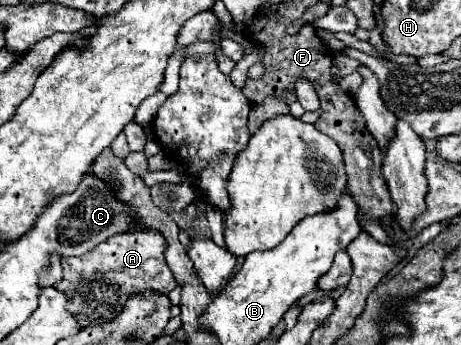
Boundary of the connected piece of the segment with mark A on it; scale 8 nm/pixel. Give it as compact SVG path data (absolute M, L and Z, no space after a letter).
M148 229L112 235L112 239L96 245L80 257L64 257L62 269L64 277L54 287L70 297L68 311L76 315L80 329L112 321L124 309L128 297L136 293L154 291L168 295L176 287L176 281L164 261L164 239L160 233Z

